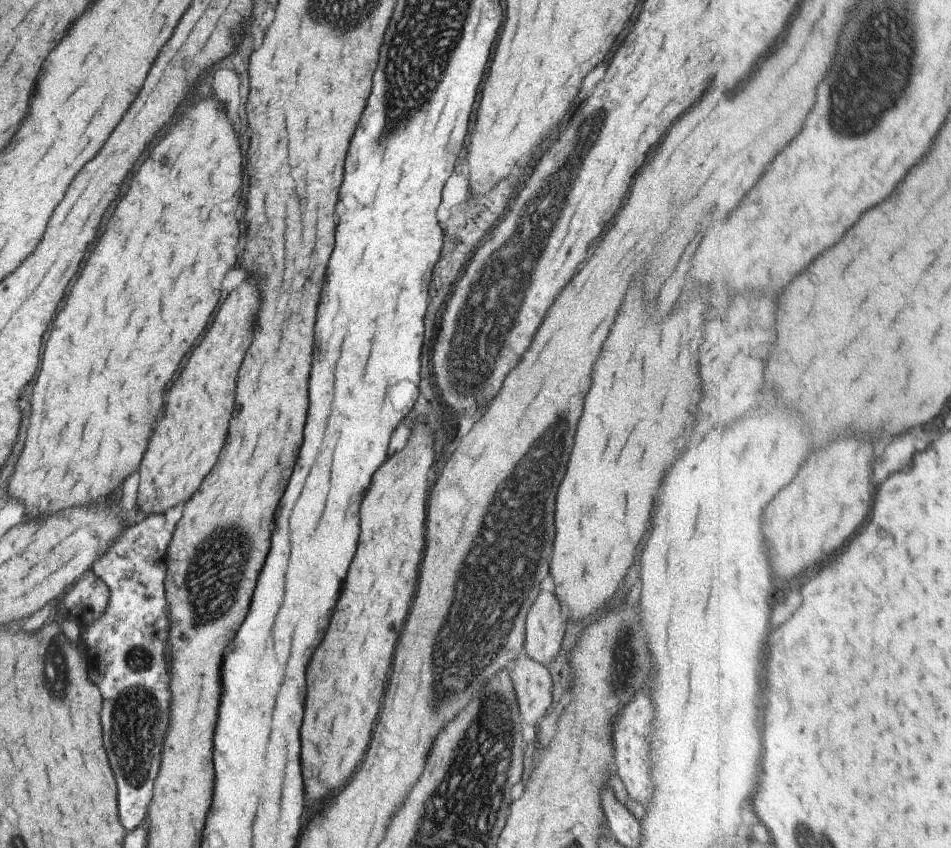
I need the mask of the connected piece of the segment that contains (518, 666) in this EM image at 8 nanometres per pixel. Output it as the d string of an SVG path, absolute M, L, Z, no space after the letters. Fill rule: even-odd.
M520 653L507 672L523 724L536 727L537 719L545 714L552 701L552 683L548 670Z

